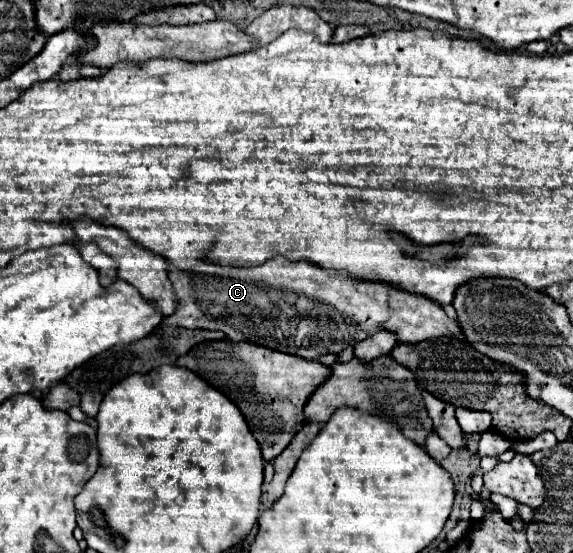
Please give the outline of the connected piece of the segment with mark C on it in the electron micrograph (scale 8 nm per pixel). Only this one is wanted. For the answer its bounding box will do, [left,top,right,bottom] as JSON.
[154,256,464,362]

